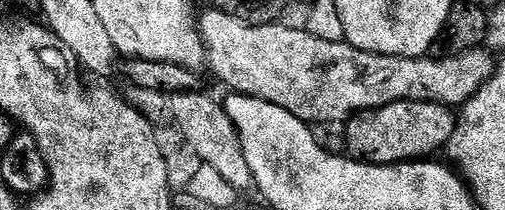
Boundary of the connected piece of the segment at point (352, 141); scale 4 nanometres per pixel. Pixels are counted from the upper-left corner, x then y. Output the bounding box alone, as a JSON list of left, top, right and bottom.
[345,102,456,166]

